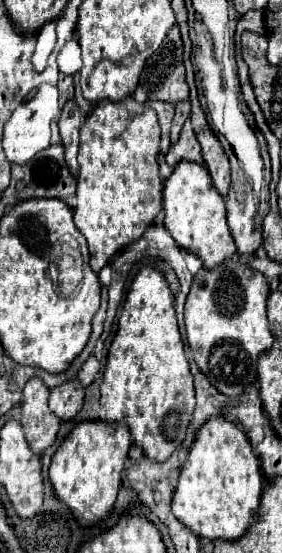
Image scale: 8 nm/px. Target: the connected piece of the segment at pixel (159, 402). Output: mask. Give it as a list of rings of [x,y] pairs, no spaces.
[[[142,268],[130,284],[118,332],[108,350],[100,392],[106,422],[128,426],[134,444],[144,450],[146,458],[166,462],[184,442],[196,404],[194,382],[174,314],[174,296],[164,276],[154,268]]]

